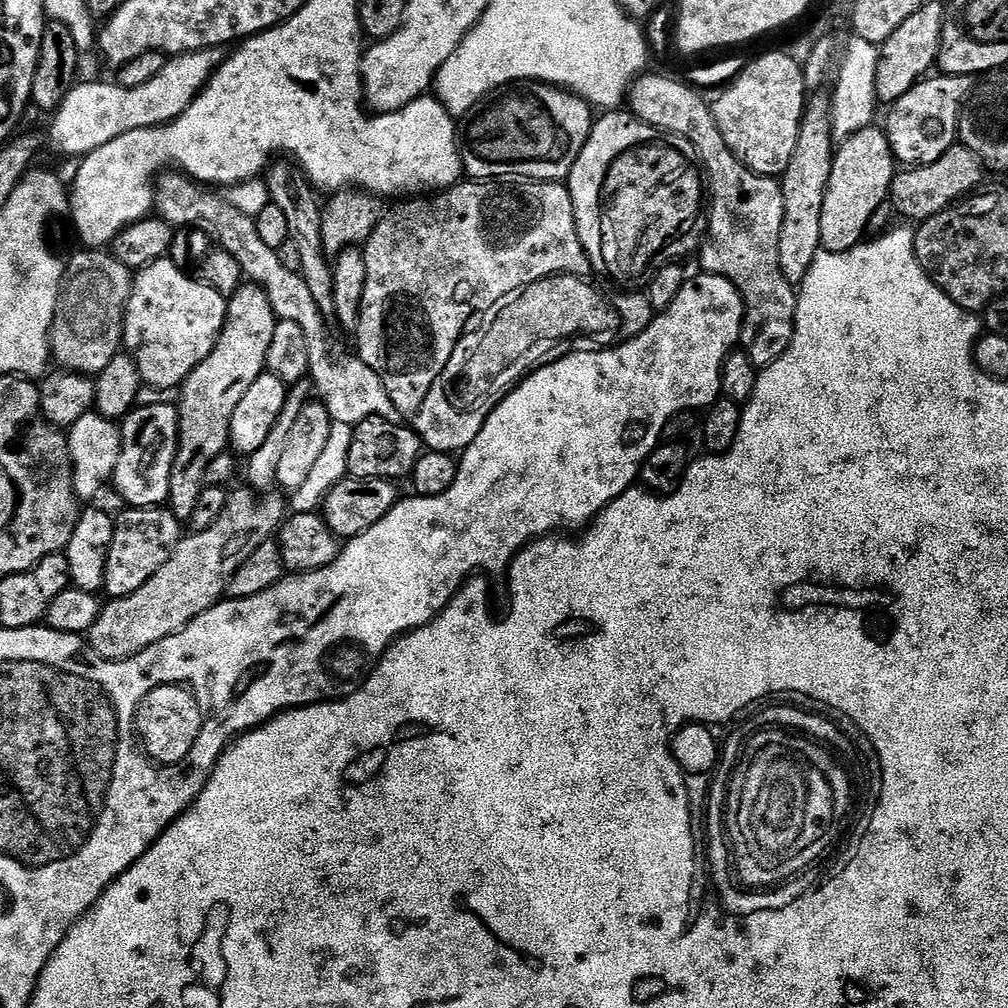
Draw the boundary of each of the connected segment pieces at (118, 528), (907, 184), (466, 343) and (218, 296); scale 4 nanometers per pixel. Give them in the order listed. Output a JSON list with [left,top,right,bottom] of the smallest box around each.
[[104,507,182,597],[890,142,986,222],[443,276,620,392],[123,258,228,388]]

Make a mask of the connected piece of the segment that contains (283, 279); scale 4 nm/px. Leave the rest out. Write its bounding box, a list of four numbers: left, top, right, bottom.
[154,171,401,426]

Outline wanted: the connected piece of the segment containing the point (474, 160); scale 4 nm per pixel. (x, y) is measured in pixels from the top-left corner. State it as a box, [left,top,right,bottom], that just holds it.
[460,82,593,182]

